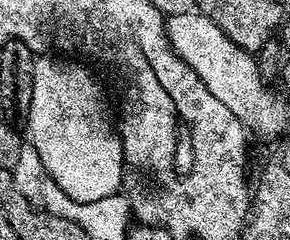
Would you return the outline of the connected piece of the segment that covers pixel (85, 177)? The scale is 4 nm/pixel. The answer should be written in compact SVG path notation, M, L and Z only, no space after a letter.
M40 57L36 59L34 65L34 97L30 101L30 113L26 120L27 138L34 145L34 149L38 149L38 157L42 157L42 165L44 166L45 176L51 182L58 185L58 189L62 189L62 193L66 193L66 197L70 197L74 201L102 201L102 197L110 197L117 194L121 190L124 182L124 154L122 153L122 141L117 124L114 122L114 111L108 108L108 99L104 96L104 87L98 80L92 76L93 68L80 63L67 63L64 59L48 59L52 57Z

